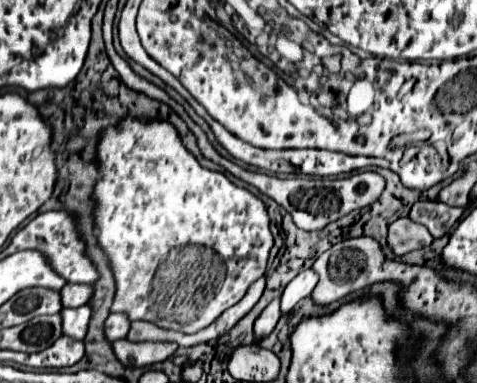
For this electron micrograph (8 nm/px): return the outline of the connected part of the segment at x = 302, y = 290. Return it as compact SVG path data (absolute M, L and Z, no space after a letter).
M312 269L302 271L300 275L296 275L296 277L286 285L286 289L282 291L282 297L280 297L282 315L288 315L300 299L308 297L310 291L316 287L316 283L318 283L318 277L314 275Z

